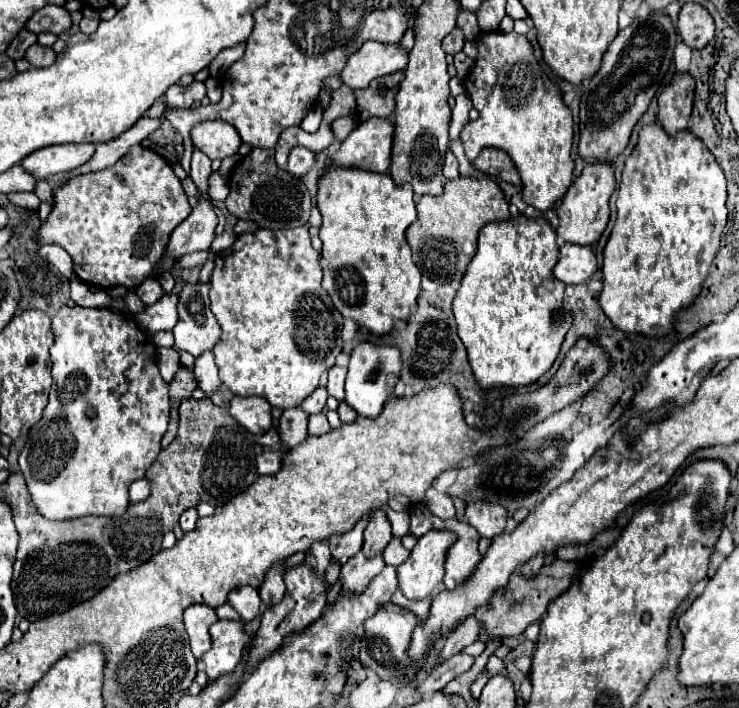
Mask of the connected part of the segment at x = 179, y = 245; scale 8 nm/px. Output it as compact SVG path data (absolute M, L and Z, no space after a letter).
M199 198L199 206L193 208L193 212L173 230L167 254L163 262L159 262L159 272L173 268L173 262L183 254L209 250L215 236L215 228L217 216L213 208L209 206L207 198Z

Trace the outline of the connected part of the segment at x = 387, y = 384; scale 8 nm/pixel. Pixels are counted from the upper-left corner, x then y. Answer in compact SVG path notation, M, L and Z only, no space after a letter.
M361 342L351 352L347 380L345 380L345 404L349 404L359 416L377 418L383 410L383 404L395 390L395 384L399 380L399 370L401 370L401 362L397 348Z

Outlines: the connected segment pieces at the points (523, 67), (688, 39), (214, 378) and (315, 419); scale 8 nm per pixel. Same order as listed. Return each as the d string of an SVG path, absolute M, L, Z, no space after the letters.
M491 32L491 34L481 34L477 38L479 44L479 56L475 60L475 66L463 78L465 90L473 100L473 108L479 112L479 118L473 122L467 122L461 138L465 144L465 154L469 162L477 158L477 154L483 148L497 148L503 150L511 156L515 168L519 170L521 182L523 182L523 200L525 204L533 206L539 212L547 212L553 208L553 204L565 196L567 188L573 182L573 156L571 156L571 146L573 146L573 118L571 110L563 104L561 92L553 82L543 82L543 68L539 66L537 58L533 56L533 48L527 40L527 36L521 36L517 32Z
M687 2L679 12L677 30L687 46L705 48L707 42L711 42L715 36L715 22L701 4Z
M203 354L203 358L197 358L193 372L195 372L197 386L205 392L205 396L211 396L213 392L219 390L221 380L219 380L219 372L217 372L213 354Z
M323 412L309 416L309 436L323 436L329 430L331 428L329 428L329 422L327 422L327 418L325 418Z

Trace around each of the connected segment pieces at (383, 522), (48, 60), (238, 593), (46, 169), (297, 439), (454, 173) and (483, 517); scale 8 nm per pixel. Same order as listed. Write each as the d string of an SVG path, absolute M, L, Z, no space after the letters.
M377 510L375 514L371 514L371 520L369 520L367 530L365 530L363 554L367 558L379 556L387 548L387 544L389 544L391 538L393 536L391 536L391 524L389 524L389 520L387 520L387 516L381 510Z
M33 44L29 46L27 54L25 54L25 60L35 66L35 68L43 68L43 66L51 66L55 62L55 52L53 48L45 48L45 46L39 46L39 44Z
M239 586L235 590L231 590L229 594L229 602L233 604L233 608L239 612L241 620L251 622L261 614L261 598L259 598L259 590L251 588L251 586Z
M81 142L81 144L59 144L59 146L45 146L43 150L31 152L21 166L35 174L37 178L45 180L51 174L69 172L81 164L85 164L95 154L93 142Z
M299 408L283 410L279 418L279 438L287 448L295 448L307 438L307 414Z
M447 152L445 156L445 166L443 166L443 174L447 180L453 180L453 178L459 178L459 164L455 162L455 156L451 152Z
M473 502L465 510L465 518L483 538L493 538L505 530L507 510L489 502Z

